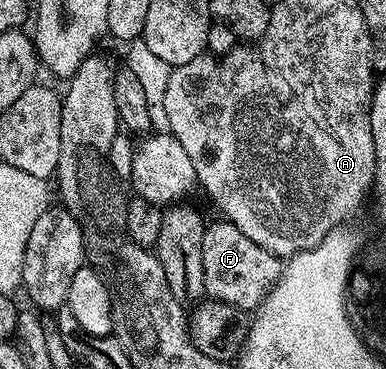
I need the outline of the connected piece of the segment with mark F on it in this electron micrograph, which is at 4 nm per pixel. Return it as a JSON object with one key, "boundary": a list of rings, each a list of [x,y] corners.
{"boundary":[[[218,219],[218,224],[210,223],[203,234],[203,278],[205,279],[205,296],[218,300],[220,304],[229,304],[238,310],[256,310],[265,301],[265,296],[277,284],[281,277],[282,261],[263,246],[251,242],[247,234],[243,234],[228,220]]]}

